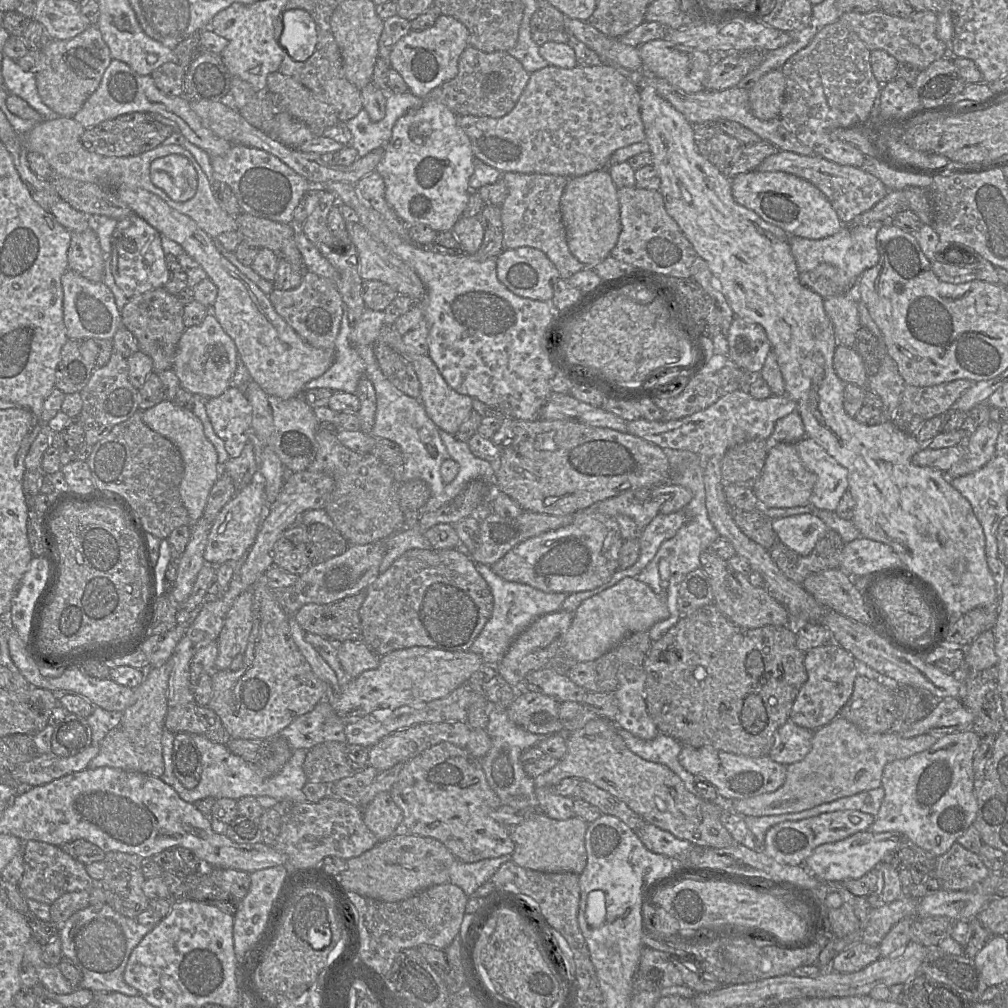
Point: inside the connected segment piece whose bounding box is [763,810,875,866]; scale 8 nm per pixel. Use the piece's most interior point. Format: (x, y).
(791, 842)

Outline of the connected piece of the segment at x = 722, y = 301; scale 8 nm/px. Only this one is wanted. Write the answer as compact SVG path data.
M697 256L693 261L691 266L691 276L711 296L720 310L723 317L723 329L721 332L727 334L728 328L735 315L722 292L722 287L719 281L713 276L707 262L700 256Z

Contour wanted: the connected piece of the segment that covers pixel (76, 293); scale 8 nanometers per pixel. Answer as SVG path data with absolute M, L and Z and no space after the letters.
M68 269L61 278L63 289L63 321L68 339L112 340L121 323L114 295L104 282L91 282L80 274Z

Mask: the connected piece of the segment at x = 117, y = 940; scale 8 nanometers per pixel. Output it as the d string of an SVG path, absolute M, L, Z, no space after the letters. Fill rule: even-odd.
M107 903L95 904L74 913L59 929L62 954L82 973L80 988L94 993L119 992L139 996L123 977L132 950L157 924L140 924L113 910Z

